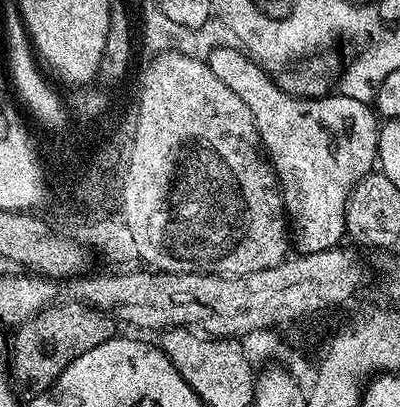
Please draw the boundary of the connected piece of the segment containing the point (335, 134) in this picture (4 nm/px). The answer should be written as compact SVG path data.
M237 45L213 47L208 57L208 65L216 74L216 80L222 80L252 112L252 120L258 129L264 153L270 159L274 175L282 188L282 199L288 215L288 230L292 235L292 246L298 254L311 254L335 249L346 233L346 205L354 185L375 169L378 156L379 119L369 105L360 100L352 100L340 92L330 92L321 98L300 98L283 90L269 73L263 70L249 54Z

